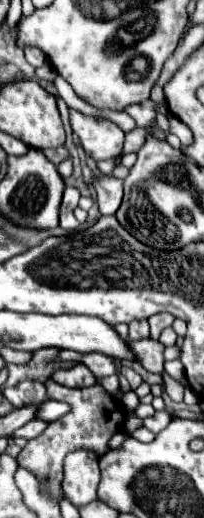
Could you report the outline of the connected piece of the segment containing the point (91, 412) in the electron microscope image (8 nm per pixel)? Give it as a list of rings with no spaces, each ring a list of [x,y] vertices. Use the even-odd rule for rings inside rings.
[[[49,379],[45,383],[47,387],[47,395],[49,397],[63,397],[65,403],[71,405],[69,415],[63,415],[61,419],[49,423],[49,427],[35,439],[31,439],[23,451],[17,457],[17,463],[21,467],[27,467],[29,471],[33,471],[41,481],[49,479],[49,491],[51,495],[59,501],[61,499],[61,481],[63,481],[63,459],[67,453],[77,451],[77,449],[89,449],[97,455],[103,455],[105,451],[109,451],[107,443],[111,439],[111,435],[119,429],[119,425],[123,423],[123,411],[121,405],[115,403],[113,399],[109,399],[107,391],[101,385],[95,387],[85,387],[85,389],[71,389],[71,387],[63,387],[59,383],[55,383],[53,379]]]

